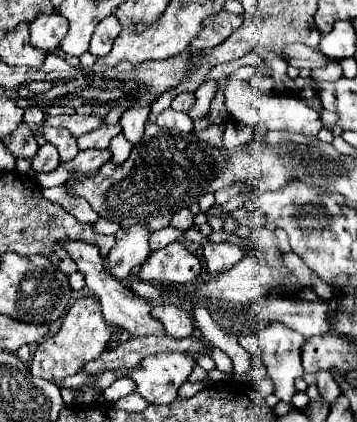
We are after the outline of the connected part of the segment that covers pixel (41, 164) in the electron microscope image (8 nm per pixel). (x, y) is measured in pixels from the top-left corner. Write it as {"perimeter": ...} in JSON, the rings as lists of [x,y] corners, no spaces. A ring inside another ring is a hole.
{"perimeter":[[[44,144],[38,154],[32,158],[32,170],[34,172],[52,172],[60,164],[60,156],[56,152],[56,146]]]}

